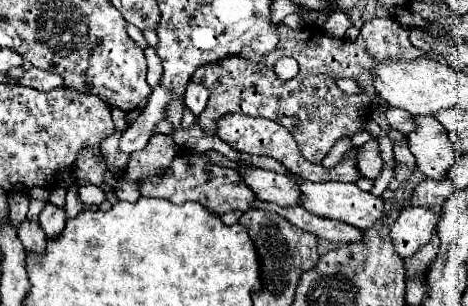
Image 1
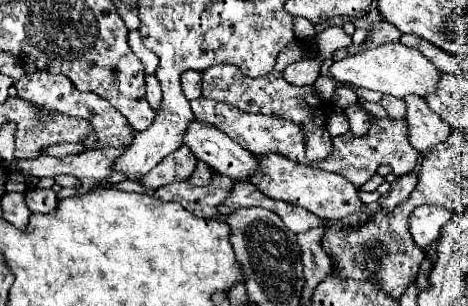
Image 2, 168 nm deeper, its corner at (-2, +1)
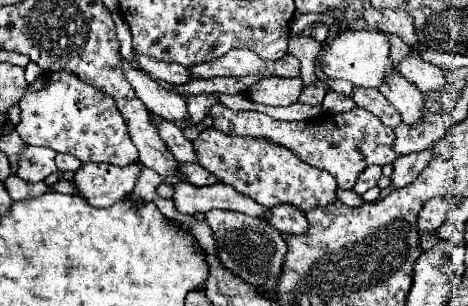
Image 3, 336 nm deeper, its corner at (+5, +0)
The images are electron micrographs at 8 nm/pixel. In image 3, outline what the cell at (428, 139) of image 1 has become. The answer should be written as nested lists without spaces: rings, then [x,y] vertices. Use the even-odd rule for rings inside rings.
[[[394,69],[378,89],[398,109],[404,123],[418,123],[422,119],[422,93],[400,71]]]

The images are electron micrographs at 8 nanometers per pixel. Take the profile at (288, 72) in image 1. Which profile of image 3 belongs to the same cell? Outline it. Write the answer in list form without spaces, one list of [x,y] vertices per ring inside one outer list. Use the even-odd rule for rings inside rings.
[[[268,77],[268,79],[260,79],[252,87],[248,87],[248,97],[252,101],[264,103],[264,105],[292,105],[298,101],[300,91],[302,91],[300,77],[296,77],[296,79]]]

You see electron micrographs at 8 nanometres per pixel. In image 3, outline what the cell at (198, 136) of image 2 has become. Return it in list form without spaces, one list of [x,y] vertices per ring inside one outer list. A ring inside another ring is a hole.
[[[122,59],[122,67],[124,67],[124,77],[132,85],[136,97],[148,107],[148,111],[152,111],[168,121],[188,119],[186,101],[182,99],[182,95],[160,87],[156,81],[146,77],[140,69],[132,67],[126,59]]]

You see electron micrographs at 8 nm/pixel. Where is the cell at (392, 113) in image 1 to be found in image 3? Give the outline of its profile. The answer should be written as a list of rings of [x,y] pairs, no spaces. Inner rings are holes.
[[[354,87],[354,91],[352,91],[352,101],[354,101],[358,107],[362,107],[362,109],[374,113],[386,127],[392,127],[392,129],[394,129],[396,125],[402,123],[400,113],[388,103],[386,97],[384,97],[378,89],[374,89],[374,87]]]

